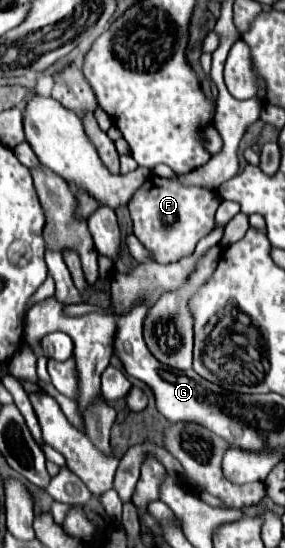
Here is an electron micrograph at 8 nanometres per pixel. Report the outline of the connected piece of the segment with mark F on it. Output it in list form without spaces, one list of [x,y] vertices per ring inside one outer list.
[[[149,176],[139,192],[135,192],[135,198],[129,206],[133,232],[141,244],[153,252],[155,262],[177,262],[183,256],[191,256],[197,242],[213,230],[213,218],[219,204],[221,196],[211,188],[185,186],[173,178]]]

